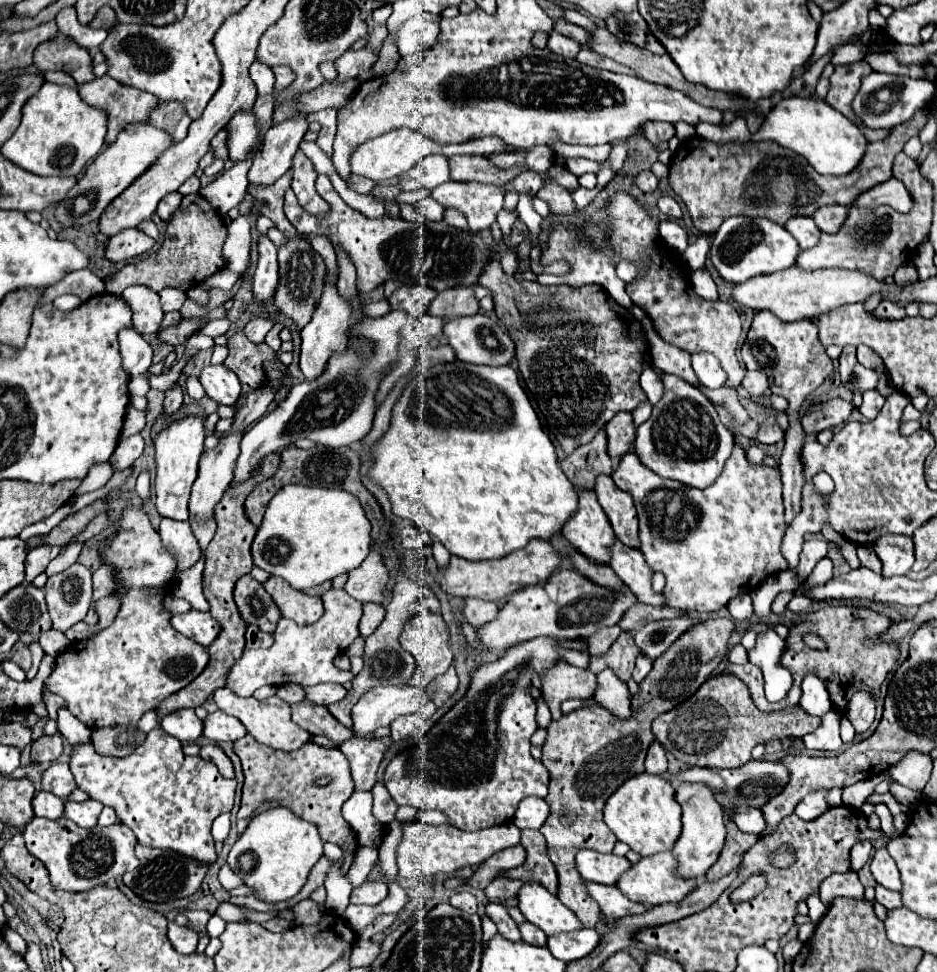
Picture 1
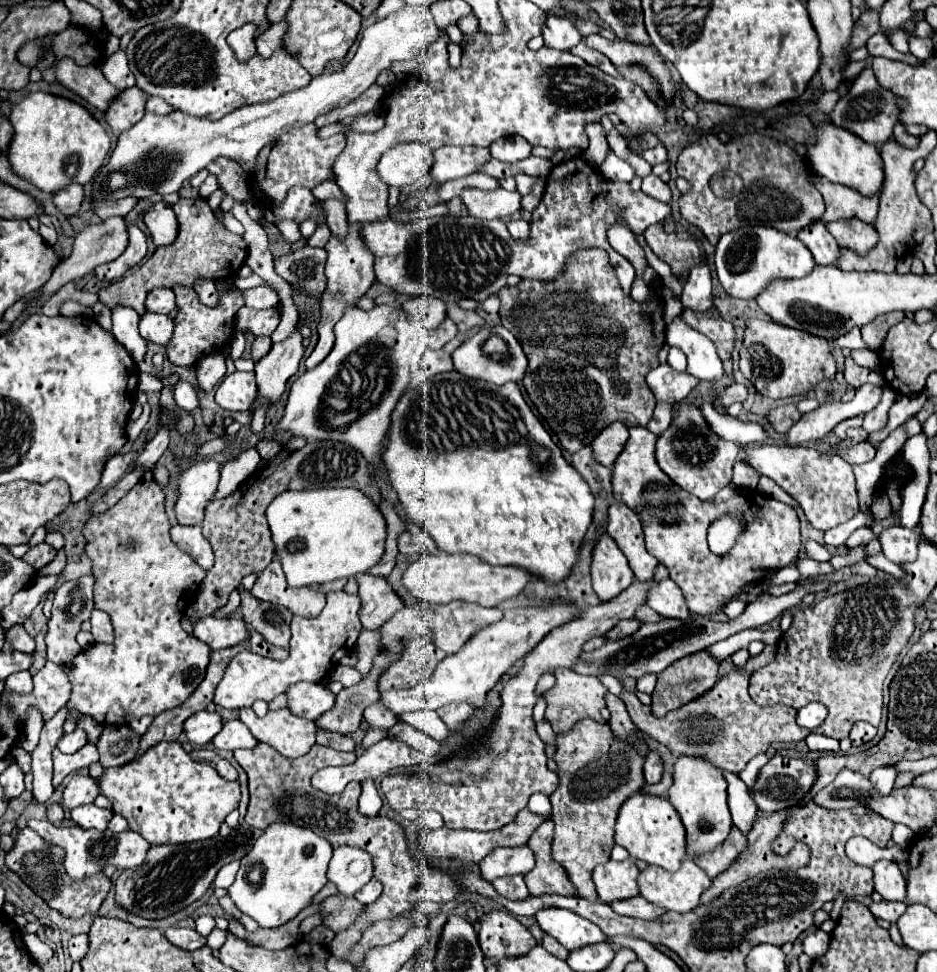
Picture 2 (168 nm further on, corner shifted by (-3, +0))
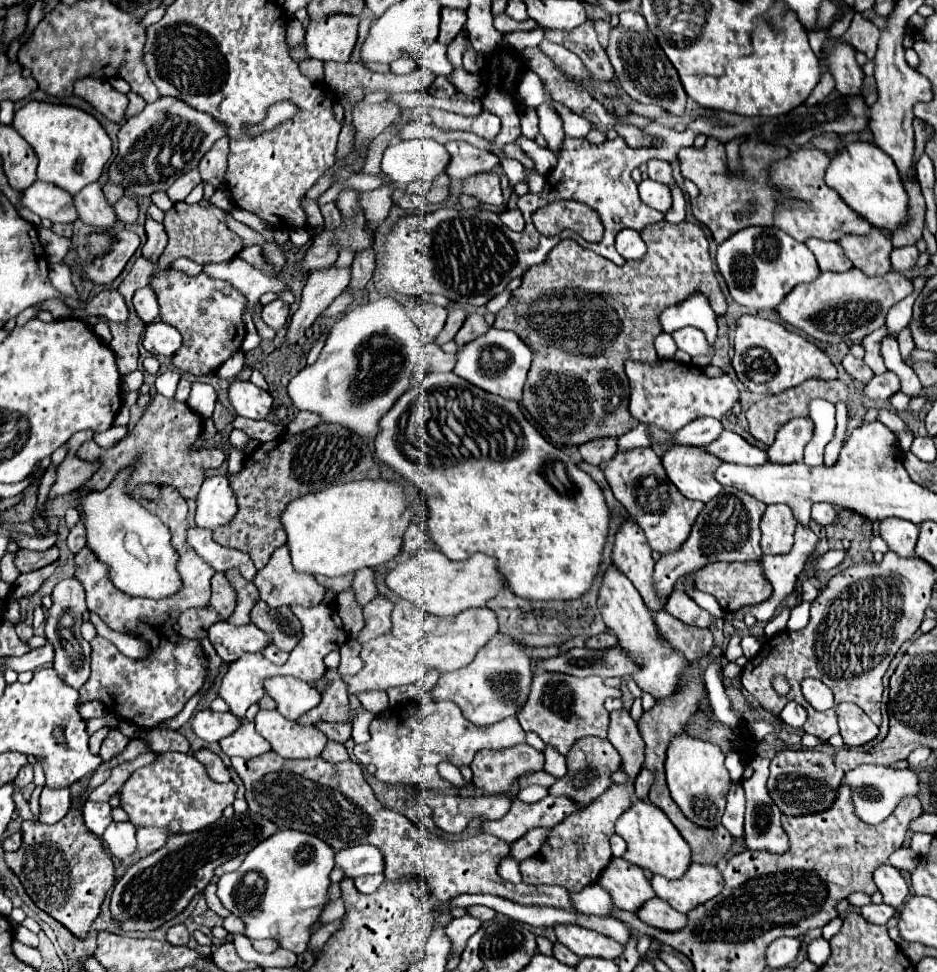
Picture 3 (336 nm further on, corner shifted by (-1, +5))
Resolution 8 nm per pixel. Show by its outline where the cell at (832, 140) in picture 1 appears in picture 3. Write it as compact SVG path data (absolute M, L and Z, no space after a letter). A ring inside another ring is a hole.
M857 140L837 152L827 166L825 182L841 194L841 198L851 206L851 210L869 220L873 226L893 232L901 222L905 222L907 192L891 156L875 144Z

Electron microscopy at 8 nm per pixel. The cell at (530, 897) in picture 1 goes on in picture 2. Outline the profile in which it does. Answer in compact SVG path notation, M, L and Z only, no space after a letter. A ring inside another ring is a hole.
M541 909L535 919L547 935L555 937L569 951L607 941L595 923L589 923L567 909Z

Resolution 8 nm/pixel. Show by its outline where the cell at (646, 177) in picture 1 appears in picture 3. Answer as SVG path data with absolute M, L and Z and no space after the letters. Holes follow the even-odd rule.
M649 178L643 180L639 184L639 194L641 194L641 200L647 206L653 206L655 210L667 212L671 208L671 192L661 182L655 182L655 180L649 180Z

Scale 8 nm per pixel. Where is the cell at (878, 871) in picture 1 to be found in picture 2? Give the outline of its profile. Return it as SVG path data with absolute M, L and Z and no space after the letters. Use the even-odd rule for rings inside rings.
M877 861L873 865L875 891L885 901L905 901L905 879L893 861Z

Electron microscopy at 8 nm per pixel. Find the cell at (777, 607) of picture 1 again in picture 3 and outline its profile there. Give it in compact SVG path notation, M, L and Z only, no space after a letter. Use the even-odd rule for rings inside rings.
M715 562L695 572L695 588L713 594L725 612L735 612L743 604L759 604L773 592L771 582L763 576L759 562Z

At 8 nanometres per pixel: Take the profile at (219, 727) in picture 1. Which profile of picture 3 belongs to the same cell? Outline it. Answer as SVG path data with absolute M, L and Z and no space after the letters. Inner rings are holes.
M243 720L233 734L221 738L219 746L227 756L241 756L241 758L259 756L271 750L271 744L267 744L267 740L255 732L253 722L247 720Z

